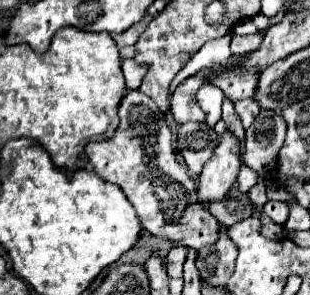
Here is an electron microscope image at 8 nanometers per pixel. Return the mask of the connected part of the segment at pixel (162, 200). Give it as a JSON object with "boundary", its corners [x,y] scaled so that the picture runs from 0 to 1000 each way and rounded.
{"boundary":[[[413,305],[400,319],[381,359],[381,393],[387,427],[355,475],[277,488],[277,529],[297,576],[342,617],[394,637],[432,698],[458,773],[484,793],[581,814],[581,827],[626,847],[684,834],[703,814],[710,753],[639,692],[626,610],[568,542],[535,393],[471,319],[445,305]]]}

